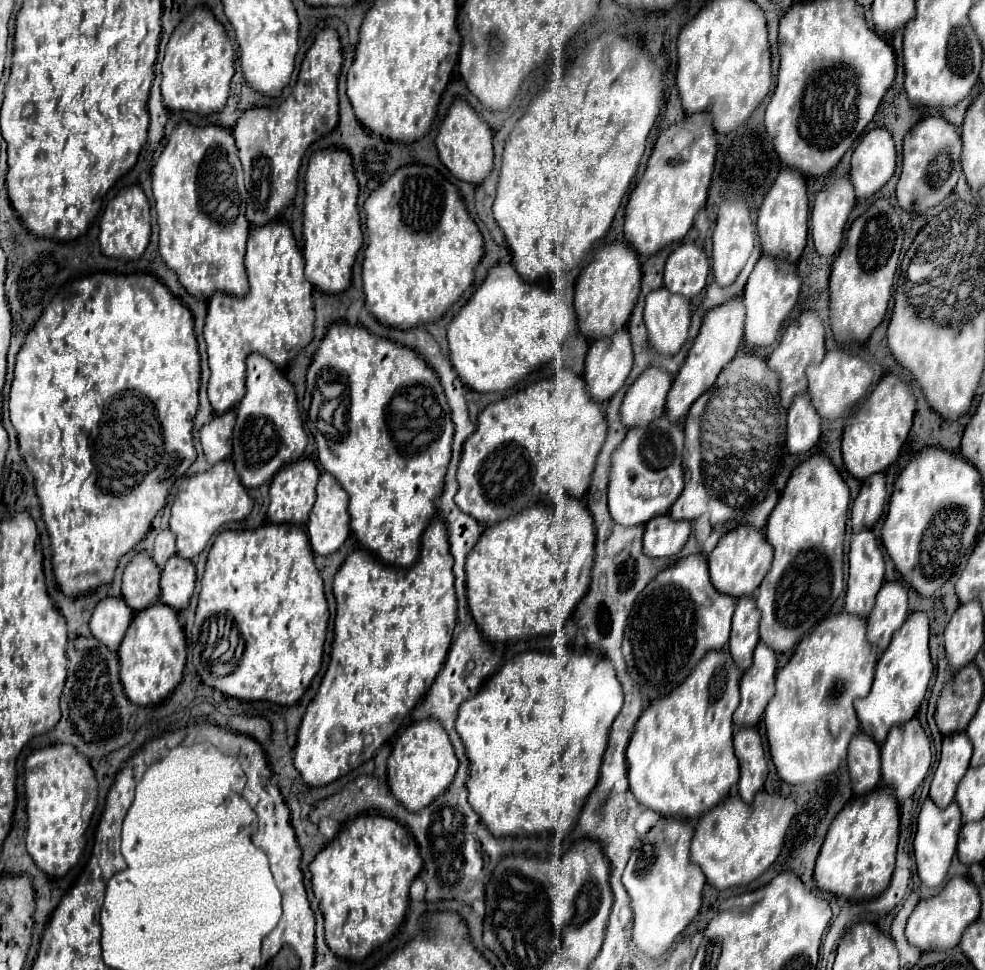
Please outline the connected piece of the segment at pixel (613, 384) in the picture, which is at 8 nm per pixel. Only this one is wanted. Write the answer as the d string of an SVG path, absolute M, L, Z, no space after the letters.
M626 329L612 337L596 339L586 355L584 381L594 401L608 401L630 375L632 369L632 345Z

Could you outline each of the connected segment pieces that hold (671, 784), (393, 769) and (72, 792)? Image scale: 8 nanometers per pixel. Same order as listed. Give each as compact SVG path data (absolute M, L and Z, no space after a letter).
M726 649L710 651L688 675L688 679L678 685L664 699L654 699L650 707L642 713L636 723L634 735L626 749L630 791L640 805L664 815L664 817L702 817L708 809L726 799L730 789L738 783L738 759L732 749L732 713L738 707L740 691L738 681L742 671L736 669L734 659Z
M424 719L406 727L394 743L394 749L388 757L390 791L398 803L402 803L412 813L418 813L418 809L430 805L434 797L440 797L450 787L456 769L458 769L458 759L454 755L454 747L446 731L436 719Z
M74 745L42 747L26 759L26 847L34 863L50 877L64 877L86 847L86 829L98 805L98 781L86 757Z

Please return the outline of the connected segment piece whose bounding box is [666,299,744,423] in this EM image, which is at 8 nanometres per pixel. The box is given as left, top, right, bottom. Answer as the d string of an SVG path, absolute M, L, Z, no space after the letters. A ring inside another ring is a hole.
M732 299L706 313L700 333L694 339L688 351L688 357L676 375L676 383L672 383L672 389L668 393L666 415L670 417L670 421L678 423L680 419L684 419L690 405L716 383L720 371L734 359L742 343L742 337L744 337L744 301L742 299Z

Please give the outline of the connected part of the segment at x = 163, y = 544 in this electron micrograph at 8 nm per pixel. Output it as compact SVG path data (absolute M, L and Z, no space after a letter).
M164 531L164 533L158 533L156 537L156 543L154 543L154 551L152 551L152 561L164 569L166 561L176 555L176 545L174 545L174 535Z

